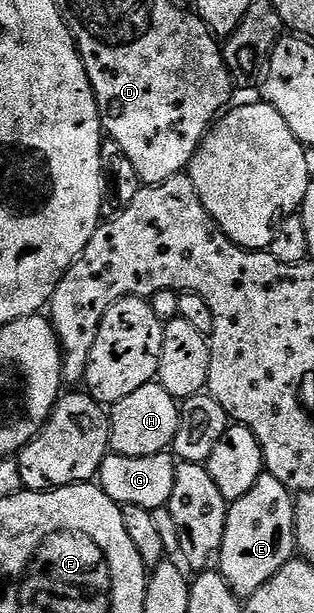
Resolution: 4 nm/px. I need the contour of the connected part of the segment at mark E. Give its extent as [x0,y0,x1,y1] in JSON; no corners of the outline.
[219,473,297,597]

